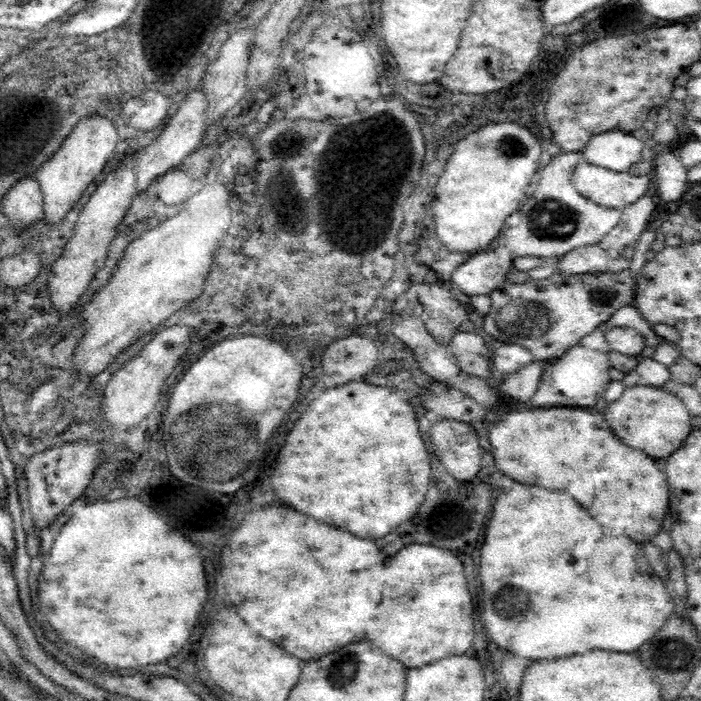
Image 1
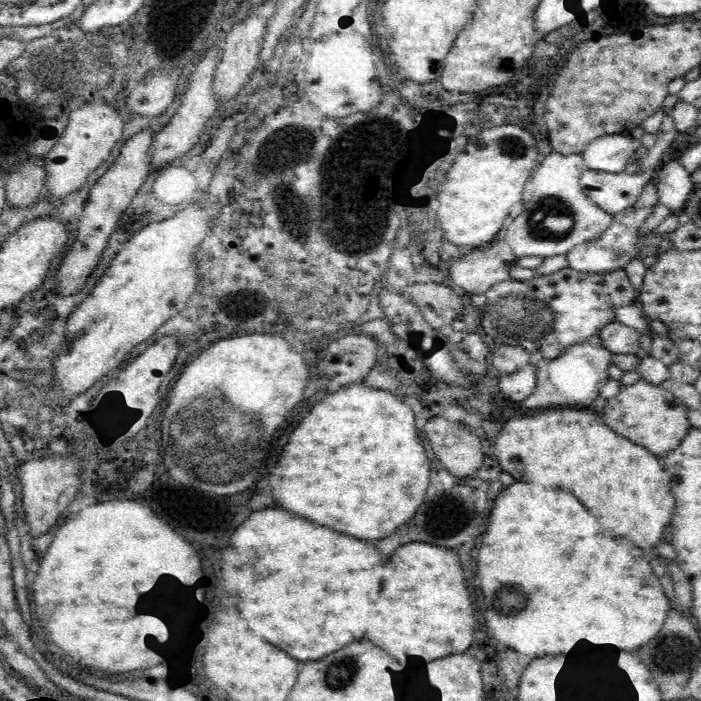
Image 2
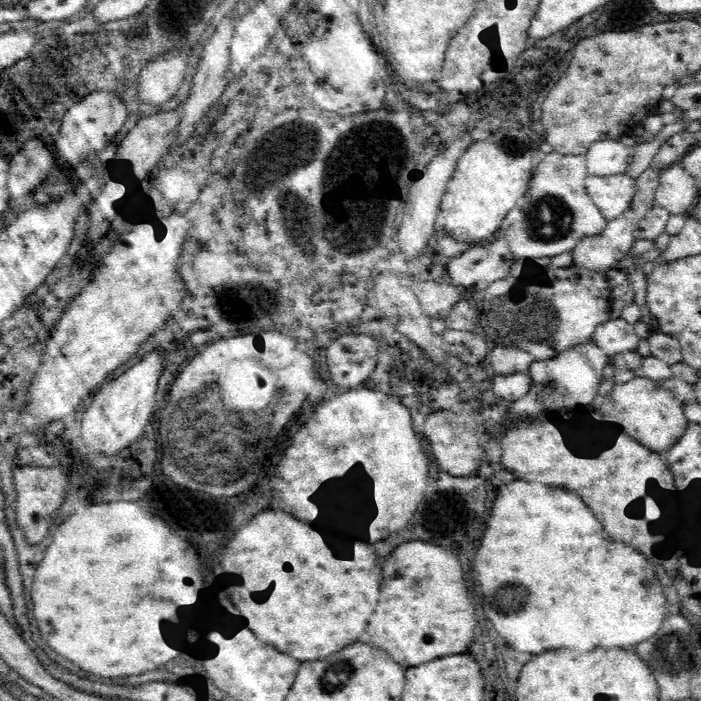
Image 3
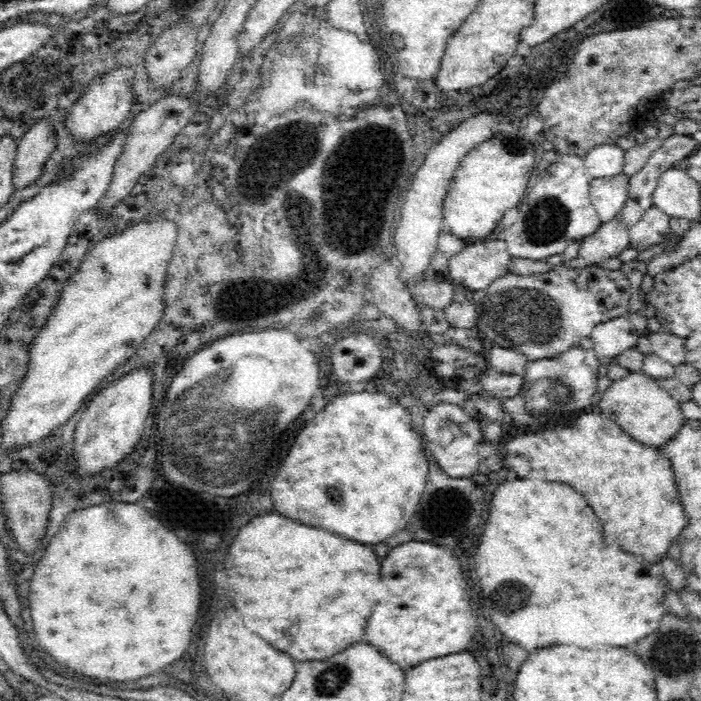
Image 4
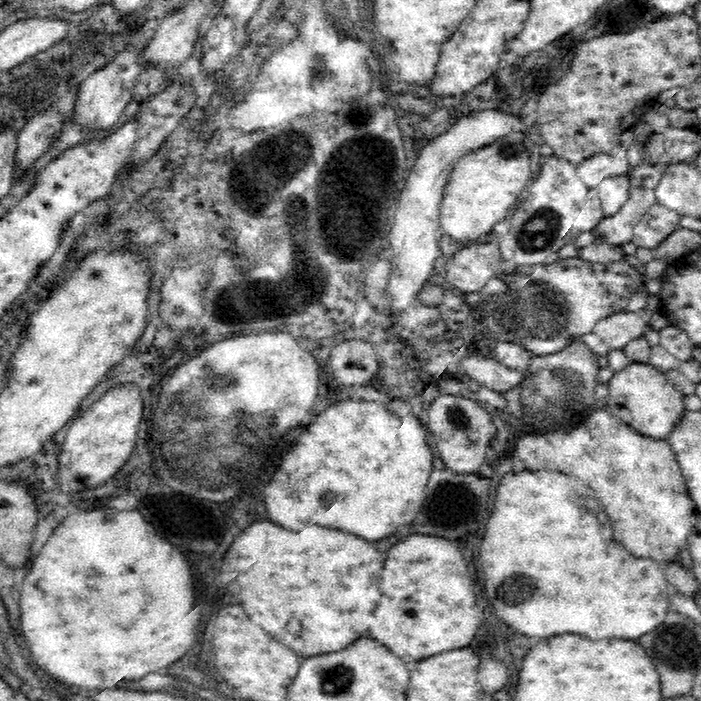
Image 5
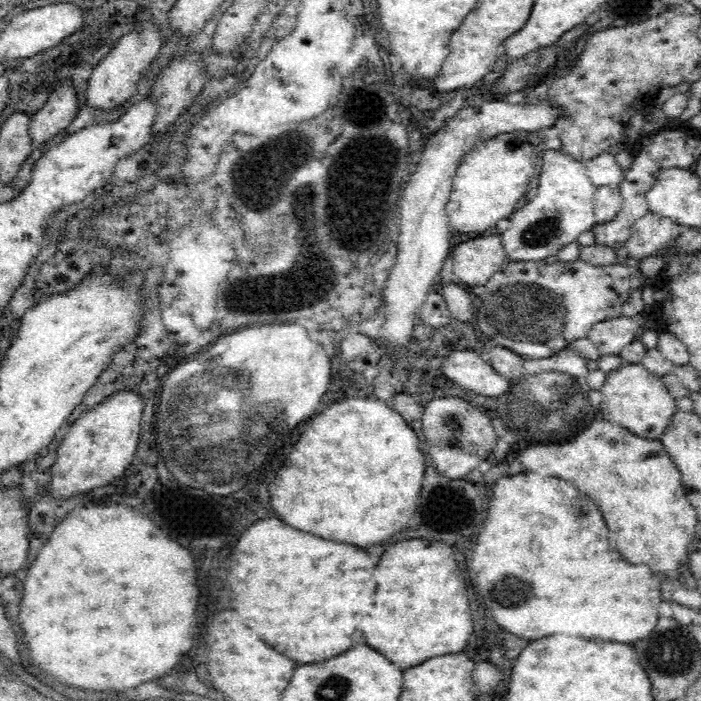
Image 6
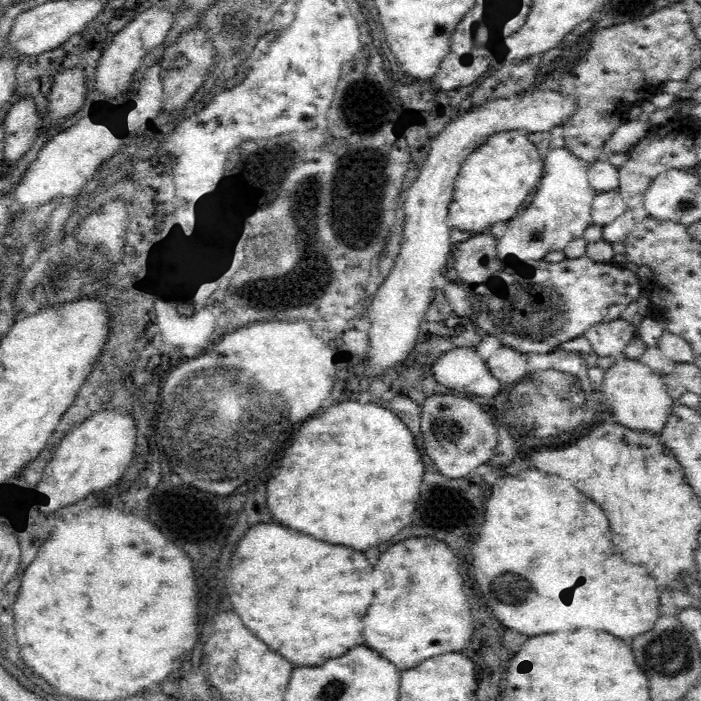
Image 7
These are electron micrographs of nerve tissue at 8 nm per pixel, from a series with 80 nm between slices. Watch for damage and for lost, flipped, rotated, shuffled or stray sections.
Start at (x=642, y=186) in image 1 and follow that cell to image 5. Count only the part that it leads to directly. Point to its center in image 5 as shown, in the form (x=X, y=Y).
(x=613, y=191)

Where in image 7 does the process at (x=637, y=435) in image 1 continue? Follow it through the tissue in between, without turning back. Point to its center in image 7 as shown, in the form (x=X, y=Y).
(x=633, y=395)

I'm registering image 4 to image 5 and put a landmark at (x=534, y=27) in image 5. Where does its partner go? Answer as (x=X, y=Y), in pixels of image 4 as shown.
(x=539, y=22)

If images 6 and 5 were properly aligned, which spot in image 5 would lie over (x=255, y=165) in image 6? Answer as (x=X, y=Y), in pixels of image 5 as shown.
(x=250, y=170)

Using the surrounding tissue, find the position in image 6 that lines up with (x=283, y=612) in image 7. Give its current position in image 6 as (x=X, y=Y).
(x=283, y=612)

